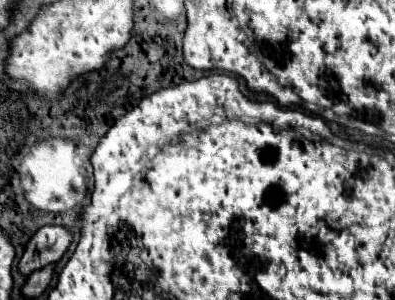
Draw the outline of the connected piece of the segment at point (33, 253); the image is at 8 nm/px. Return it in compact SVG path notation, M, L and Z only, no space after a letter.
M41 227L37 233L27 241L23 255L19 257L17 269L21 275L29 275L37 269L43 269L63 257L71 241L71 235L65 227Z

